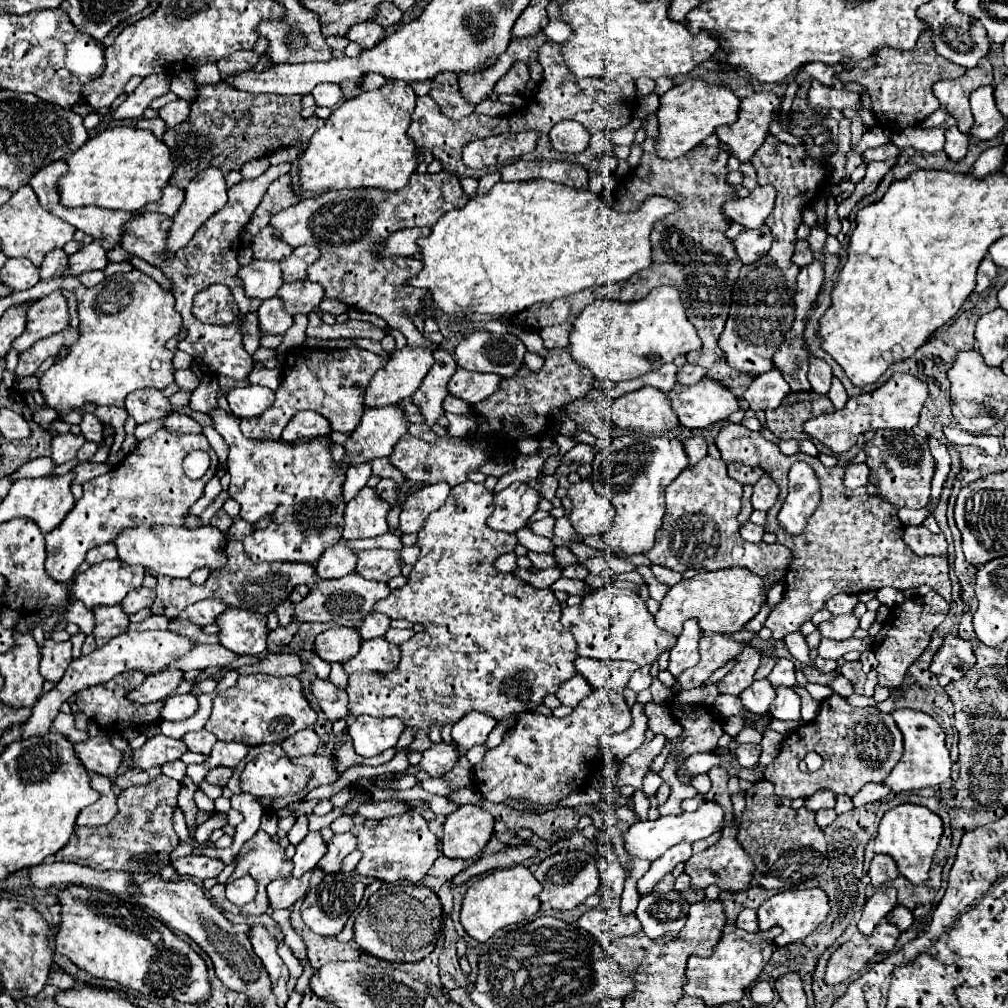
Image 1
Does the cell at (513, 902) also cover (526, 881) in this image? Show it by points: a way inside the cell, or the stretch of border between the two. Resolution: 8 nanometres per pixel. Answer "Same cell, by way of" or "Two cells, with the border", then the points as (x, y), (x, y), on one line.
Same cell, by way of (522, 893)

